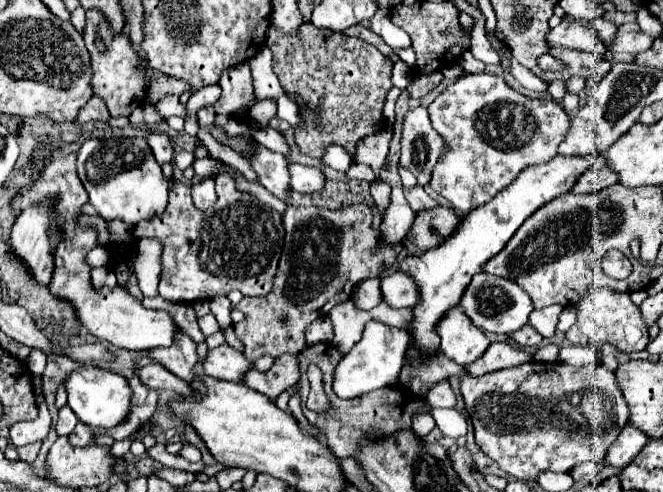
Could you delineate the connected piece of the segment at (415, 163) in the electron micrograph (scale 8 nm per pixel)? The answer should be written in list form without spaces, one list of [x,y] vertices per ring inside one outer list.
[[[428,108],[408,110],[402,124],[400,146],[402,166],[418,178],[418,186],[428,184],[434,166],[444,154],[444,140],[440,140],[440,134],[432,128]]]

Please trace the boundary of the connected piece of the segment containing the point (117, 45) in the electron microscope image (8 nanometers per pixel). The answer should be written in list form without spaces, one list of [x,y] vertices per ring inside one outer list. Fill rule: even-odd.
[[[92,8],[92,12],[86,12],[86,26],[84,26],[84,42],[92,56],[92,70],[94,70],[92,90],[96,96],[100,96],[106,102],[112,116],[128,116],[128,114],[132,114],[134,108],[144,104],[148,84],[156,78],[158,72],[154,68],[148,68],[148,60],[144,60],[144,54],[134,48],[134,44],[130,42],[130,36],[126,32],[118,32],[112,36],[110,24],[102,26],[102,22],[96,22],[96,16],[98,16],[98,12],[94,8]],[[96,34],[102,36],[102,40],[108,46],[108,52],[102,54],[94,46]]]

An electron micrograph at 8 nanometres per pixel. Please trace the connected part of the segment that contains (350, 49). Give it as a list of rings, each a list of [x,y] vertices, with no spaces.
[[[306,22],[297,33],[283,34],[275,26],[270,26],[265,40],[272,52],[272,68],[278,76],[282,88],[286,92],[300,94],[308,108],[302,110],[306,124],[296,130],[296,142],[312,158],[322,158],[324,148],[330,142],[342,144],[350,154],[354,154],[354,146],[368,134],[380,132],[384,128],[382,108],[386,102],[386,94],[392,90],[392,60],[384,56],[376,46],[362,38],[348,38],[340,32],[328,32],[324,28],[316,28],[312,22]]]

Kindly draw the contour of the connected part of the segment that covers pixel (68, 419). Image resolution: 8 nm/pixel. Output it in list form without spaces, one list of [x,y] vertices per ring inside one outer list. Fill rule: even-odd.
[[[68,404],[60,408],[58,418],[60,418],[60,420],[58,420],[58,424],[56,424],[58,436],[62,436],[62,434],[70,434],[70,432],[74,430],[74,426],[78,424],[78,418],[76,418],[76,414],[72,412],[72,408],[68,408]]]

